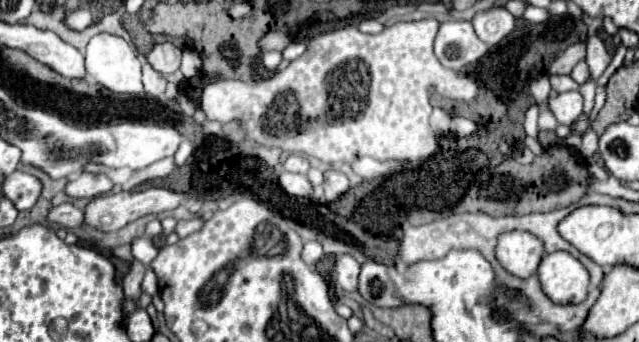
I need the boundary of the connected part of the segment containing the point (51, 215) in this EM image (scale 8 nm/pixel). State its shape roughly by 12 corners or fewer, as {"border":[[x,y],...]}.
{"border":[[73,204],[53,206],[47,220],[65,228],[83,222],[83,212]]}

